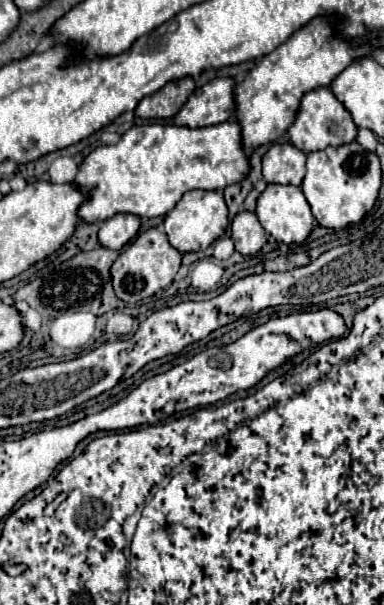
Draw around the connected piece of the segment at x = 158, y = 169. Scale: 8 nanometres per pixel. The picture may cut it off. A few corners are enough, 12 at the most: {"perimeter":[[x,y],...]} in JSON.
{"perimeter":[[239,121],[135,125],[85,157],[79,217],[167,215],[249,169]]}

